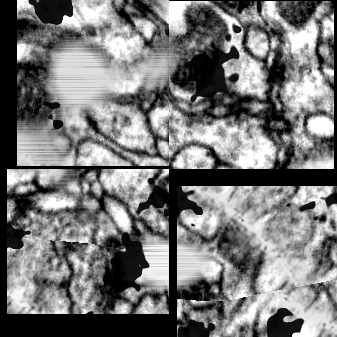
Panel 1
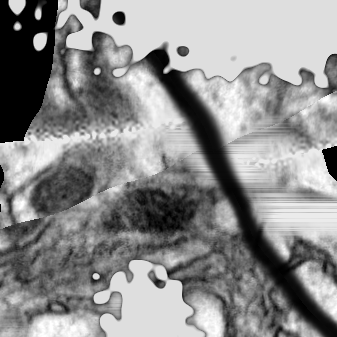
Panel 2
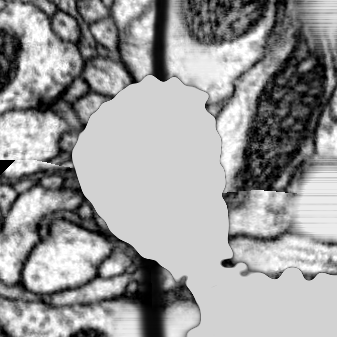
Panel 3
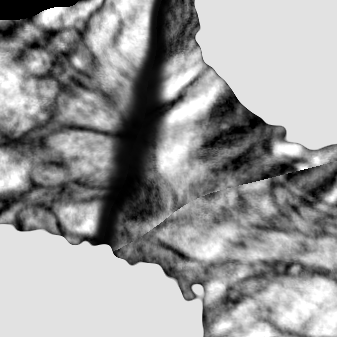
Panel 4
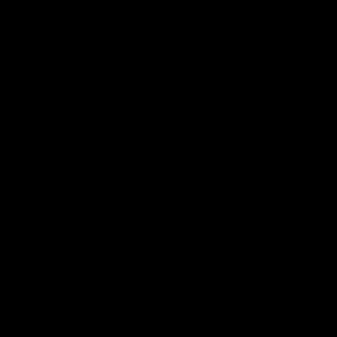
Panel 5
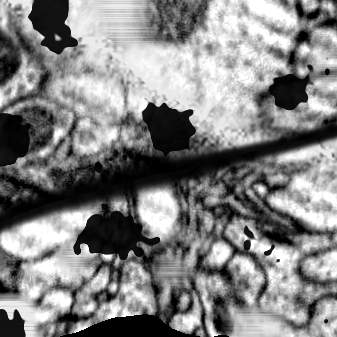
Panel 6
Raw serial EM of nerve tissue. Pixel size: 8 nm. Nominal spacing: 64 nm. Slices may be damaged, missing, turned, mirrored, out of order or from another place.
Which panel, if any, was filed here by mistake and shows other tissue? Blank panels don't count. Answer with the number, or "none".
1

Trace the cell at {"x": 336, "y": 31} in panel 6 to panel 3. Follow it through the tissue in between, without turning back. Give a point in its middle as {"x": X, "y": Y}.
{"x": 109, "y": 77}

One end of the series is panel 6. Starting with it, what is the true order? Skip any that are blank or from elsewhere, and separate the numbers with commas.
6, 2, 4, 3

